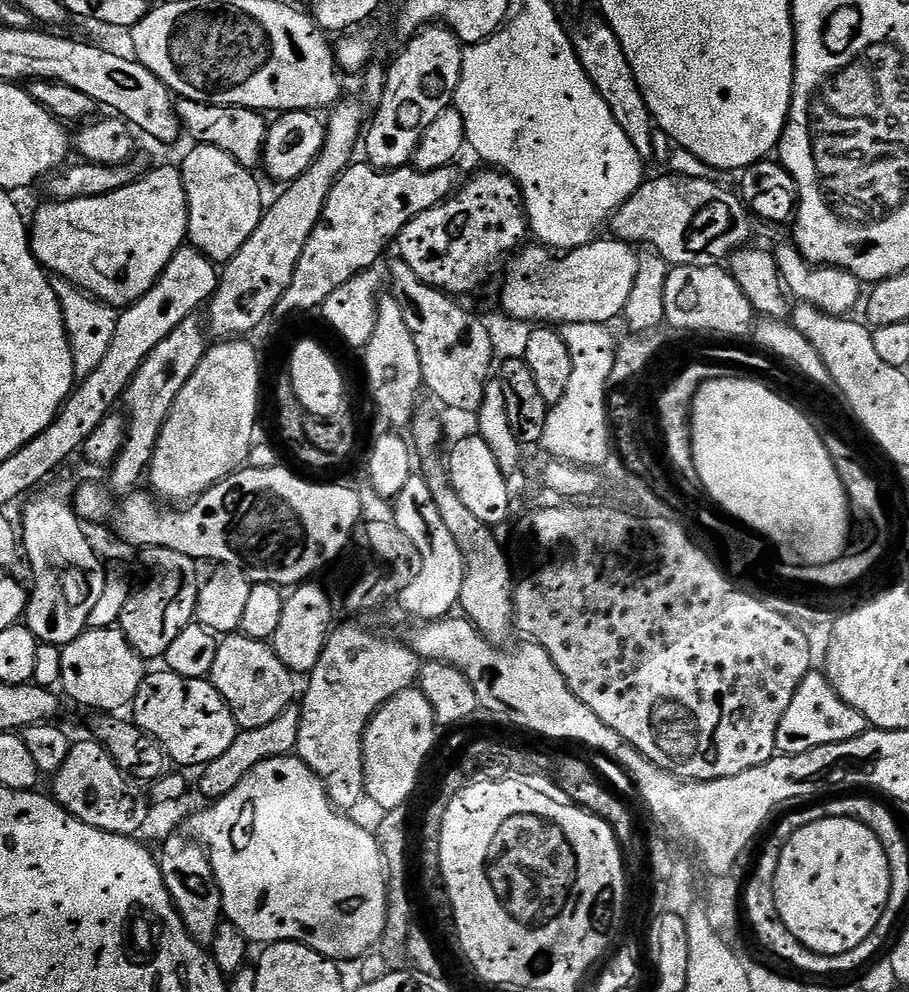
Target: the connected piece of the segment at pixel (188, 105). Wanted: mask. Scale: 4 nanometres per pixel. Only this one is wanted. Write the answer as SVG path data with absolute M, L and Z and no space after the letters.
M177 99L175 105L181 129L187 135L189 132L196 144L218 146L218 150L226 150L226 154L230 154L230 158L234 158L244 168L256 170L261 167L264 143L270 127L269 121L261 113L252 108L227 108L193 100Z

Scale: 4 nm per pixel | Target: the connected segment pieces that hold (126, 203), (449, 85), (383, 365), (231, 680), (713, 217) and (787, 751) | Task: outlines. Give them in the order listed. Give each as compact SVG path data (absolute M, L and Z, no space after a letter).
M179 167L155 168L145 172L130 186L122 186L122 190L114 190L98 198L41 203L41 208L30 216L30 239L36 261L53 277L70 282L117 310L127 308L146 295L177 250L185 247L188 234L188 203Z
M443 26L422 28L405 44L408 45L401 50L400 57L392 65L390 63L387 65L388 77L382 94L382 102L375 105L376 117L373 120L371 117L366 128L366 135L362 140L363 151L364 148L368 151L367 163L381 170L403 168L411 161L426 126L430 126L430 122L434 122L434 118L438 118L438 114L442 114L442 110L453 107L456 87L462 74L464 48L452 29Z
M384 294L377 301L374 333L362 350L362 356L370 390L381 414L391 423L391 427L398 430L407 429L415 421L418 390L421 391L423 380L418 348L414 345L413 335L406 325L401 304L395 296Z
M228 634L219 641L210 679L218 694L222 694L222 698L230 706L236 727L240 730L266 726L266 722L274 722L278 714L294 704L292 695L296 688L292 685L293 672L280 661L271 643L243 634Z
M675 174L660 176L657 180L645 179L630 198L616 212L612 213L610 228L613 228L615 239L626 240L633 246L650 246L651 251L662 254L670 266L706 266L724 262L739 248L745 247L752 236L753 217L747 204L734 191L715 184L715 179L702 177L684 177Z
M813 670L802 682L802 686L798 686L786 714L782 714L776 751L786 756L806 754L815 747L850 742L850 738L858 738L863 732L869 731L869 728L867 718L844 701L827 675L823 671Z

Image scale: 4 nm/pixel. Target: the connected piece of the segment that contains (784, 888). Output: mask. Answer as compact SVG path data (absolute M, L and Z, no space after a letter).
M829 814L825 820L804 824L792 837L783 841L780 861L774 878L774 894L778 914L786 922L786 930L810 950L827 956L846 954L854 950L878 926L890 898L890 866L882 842L861 820Z

